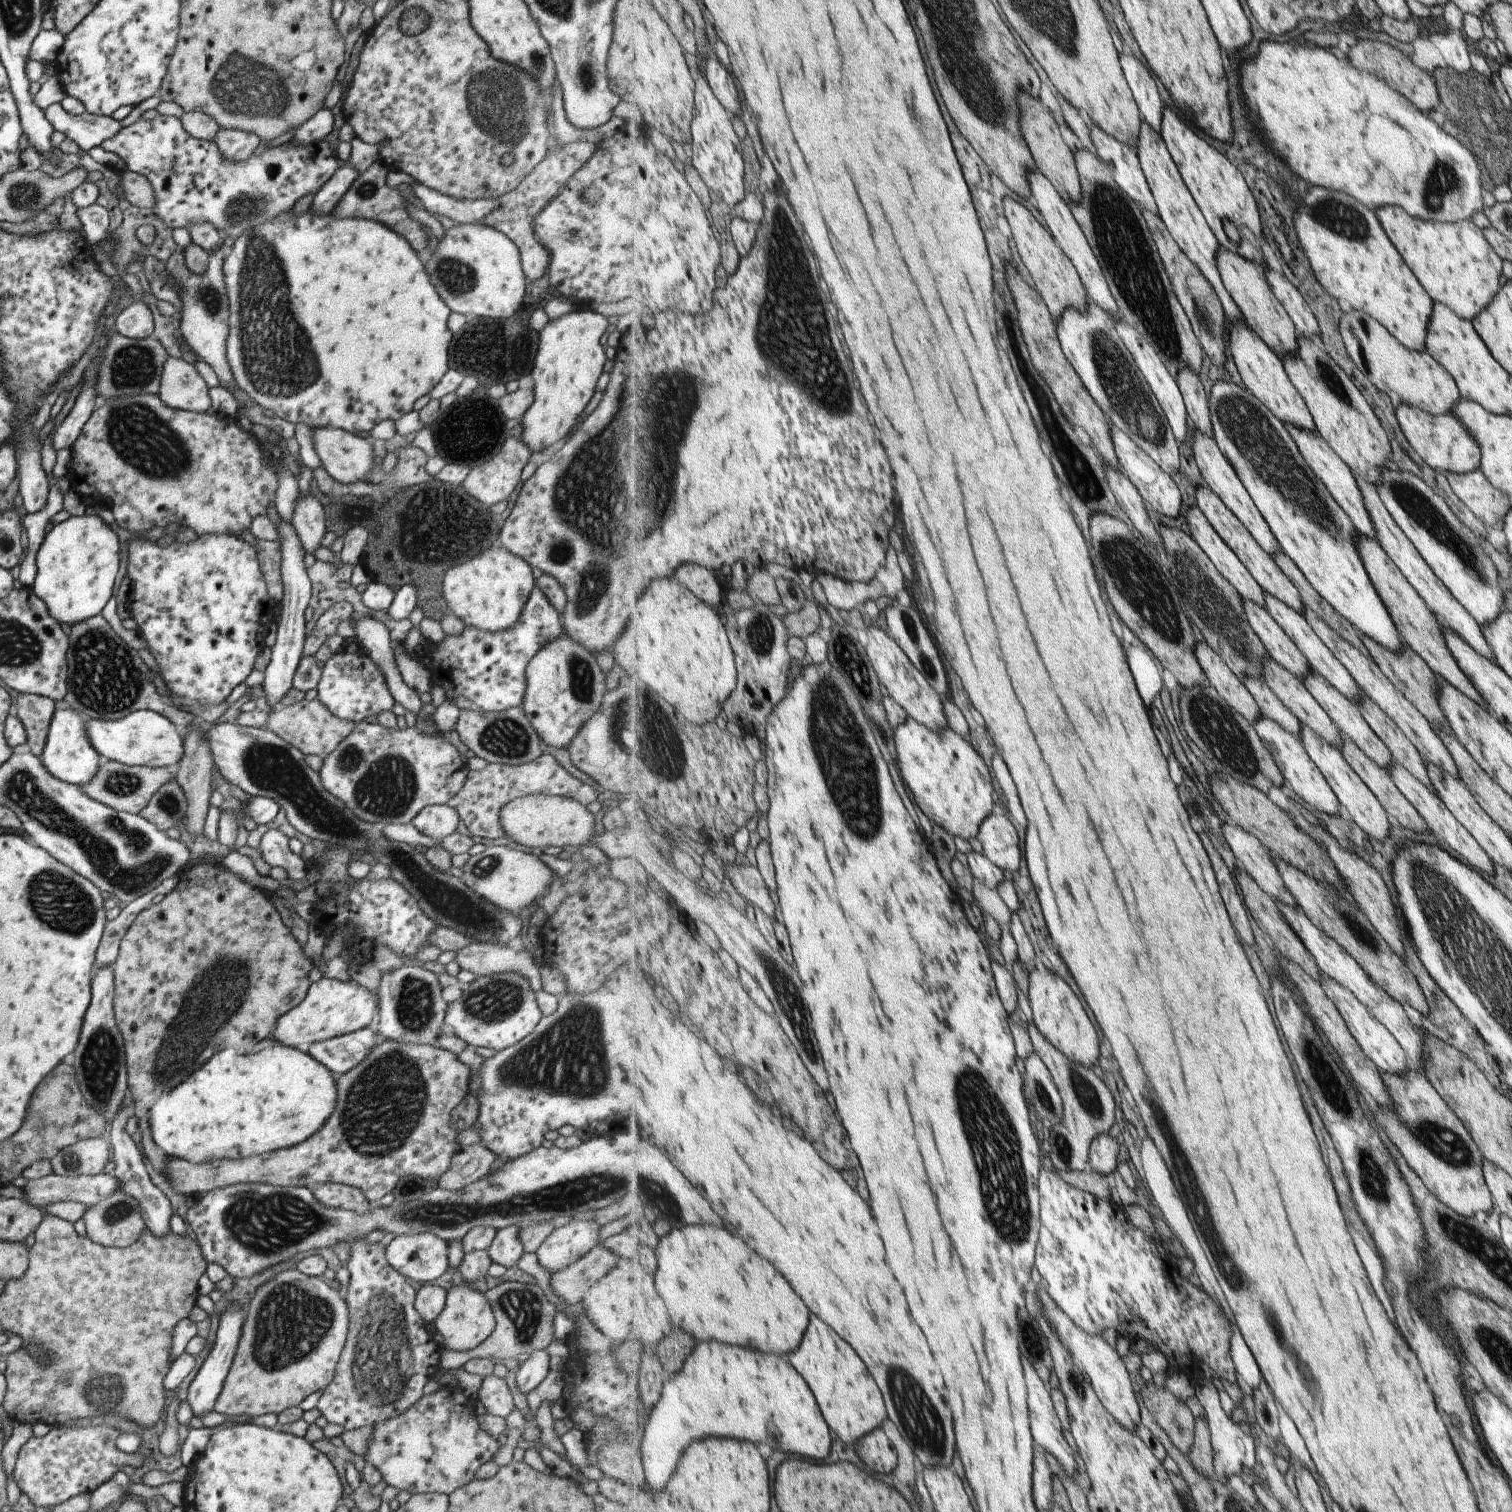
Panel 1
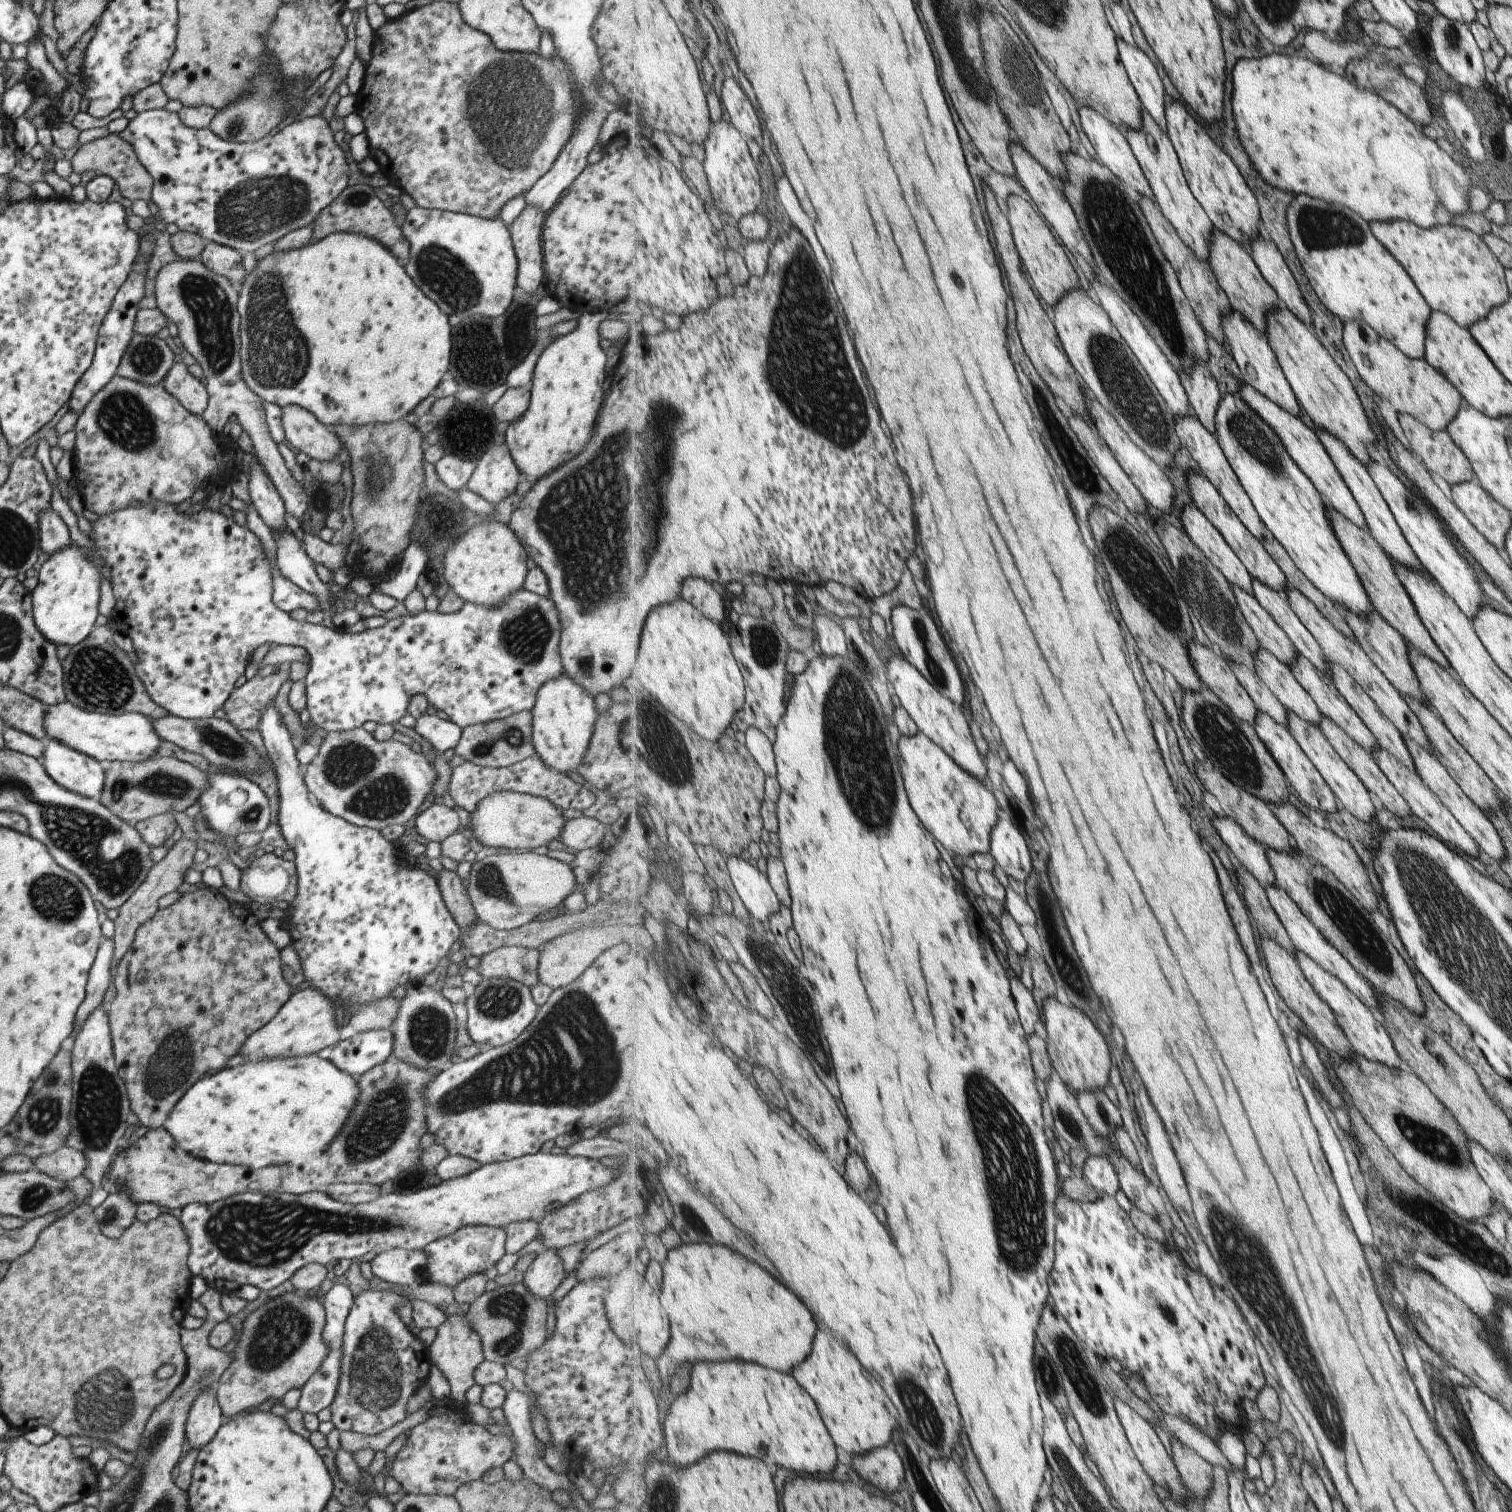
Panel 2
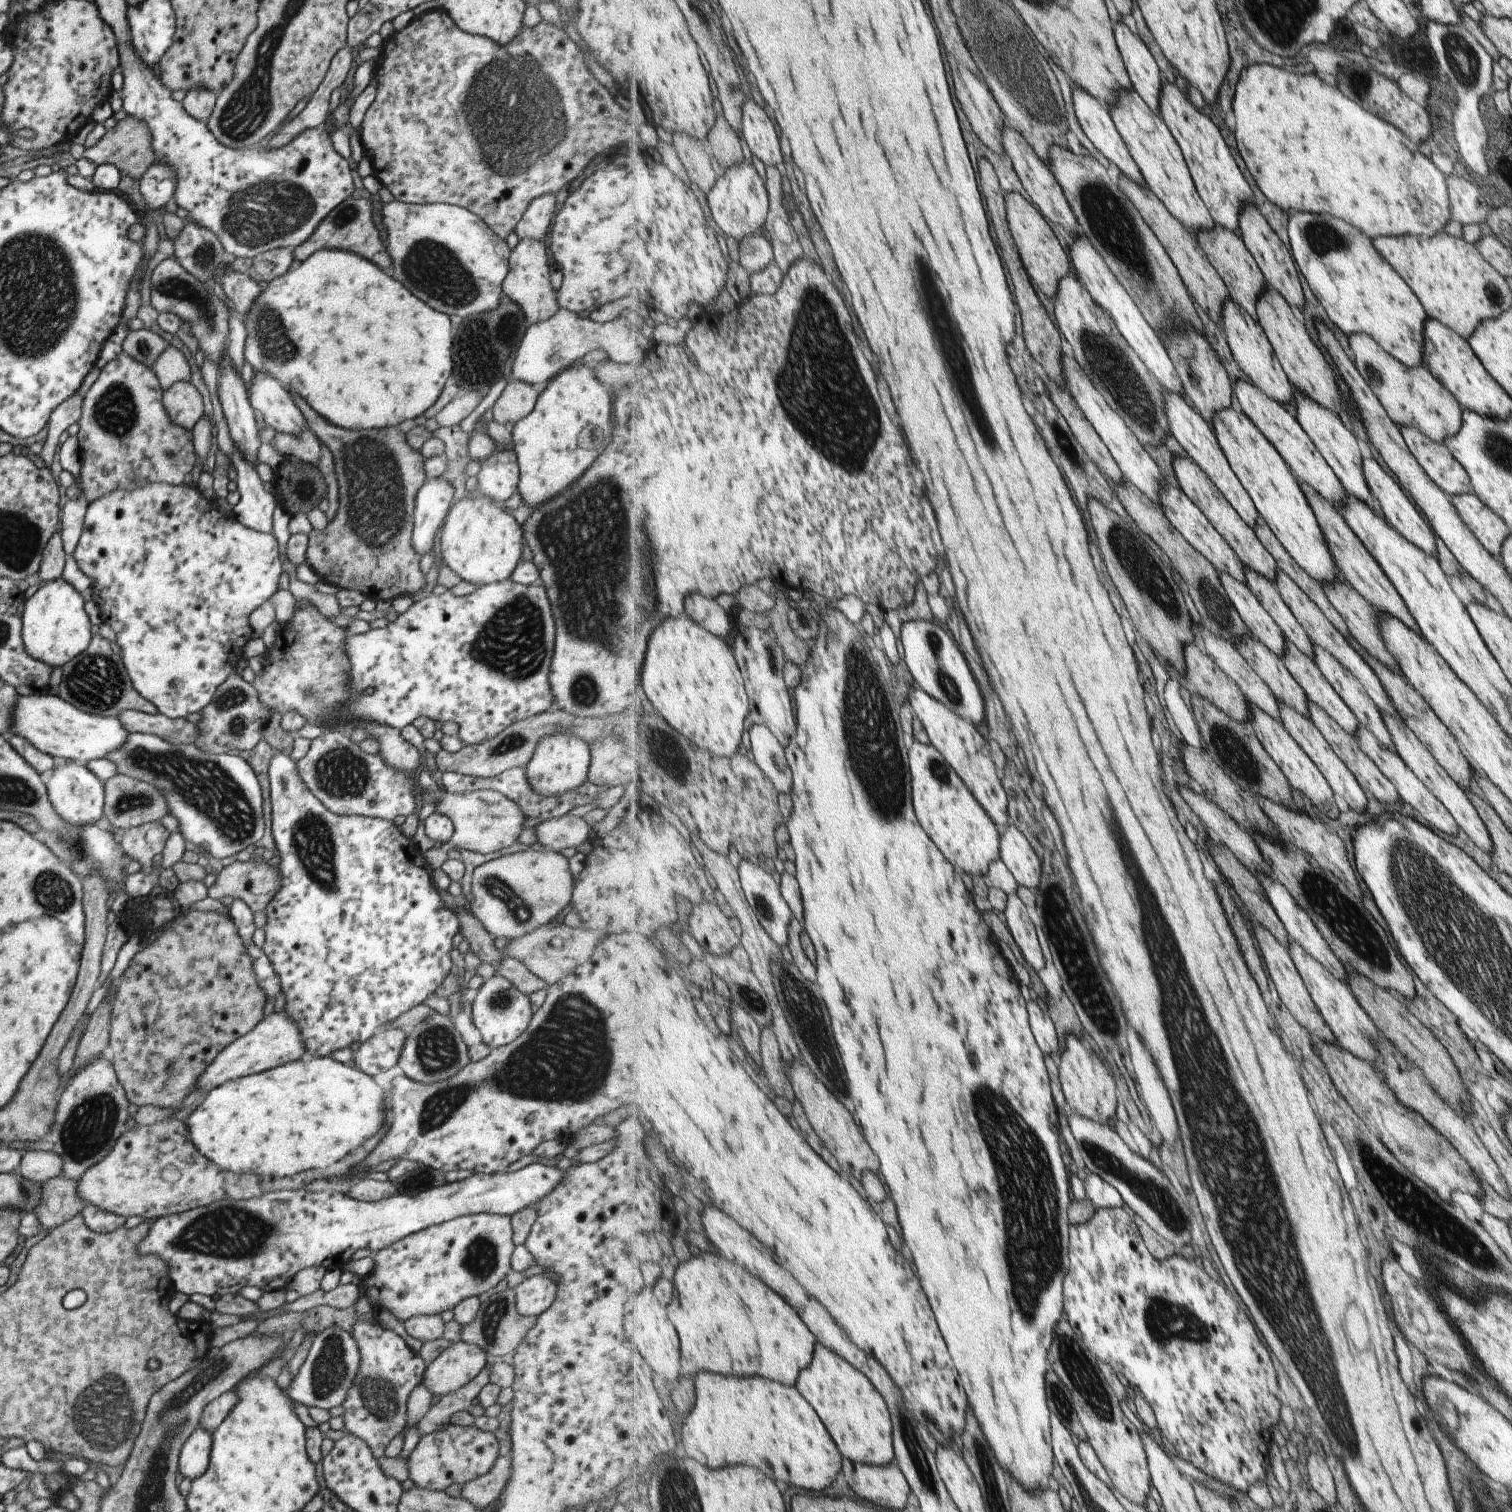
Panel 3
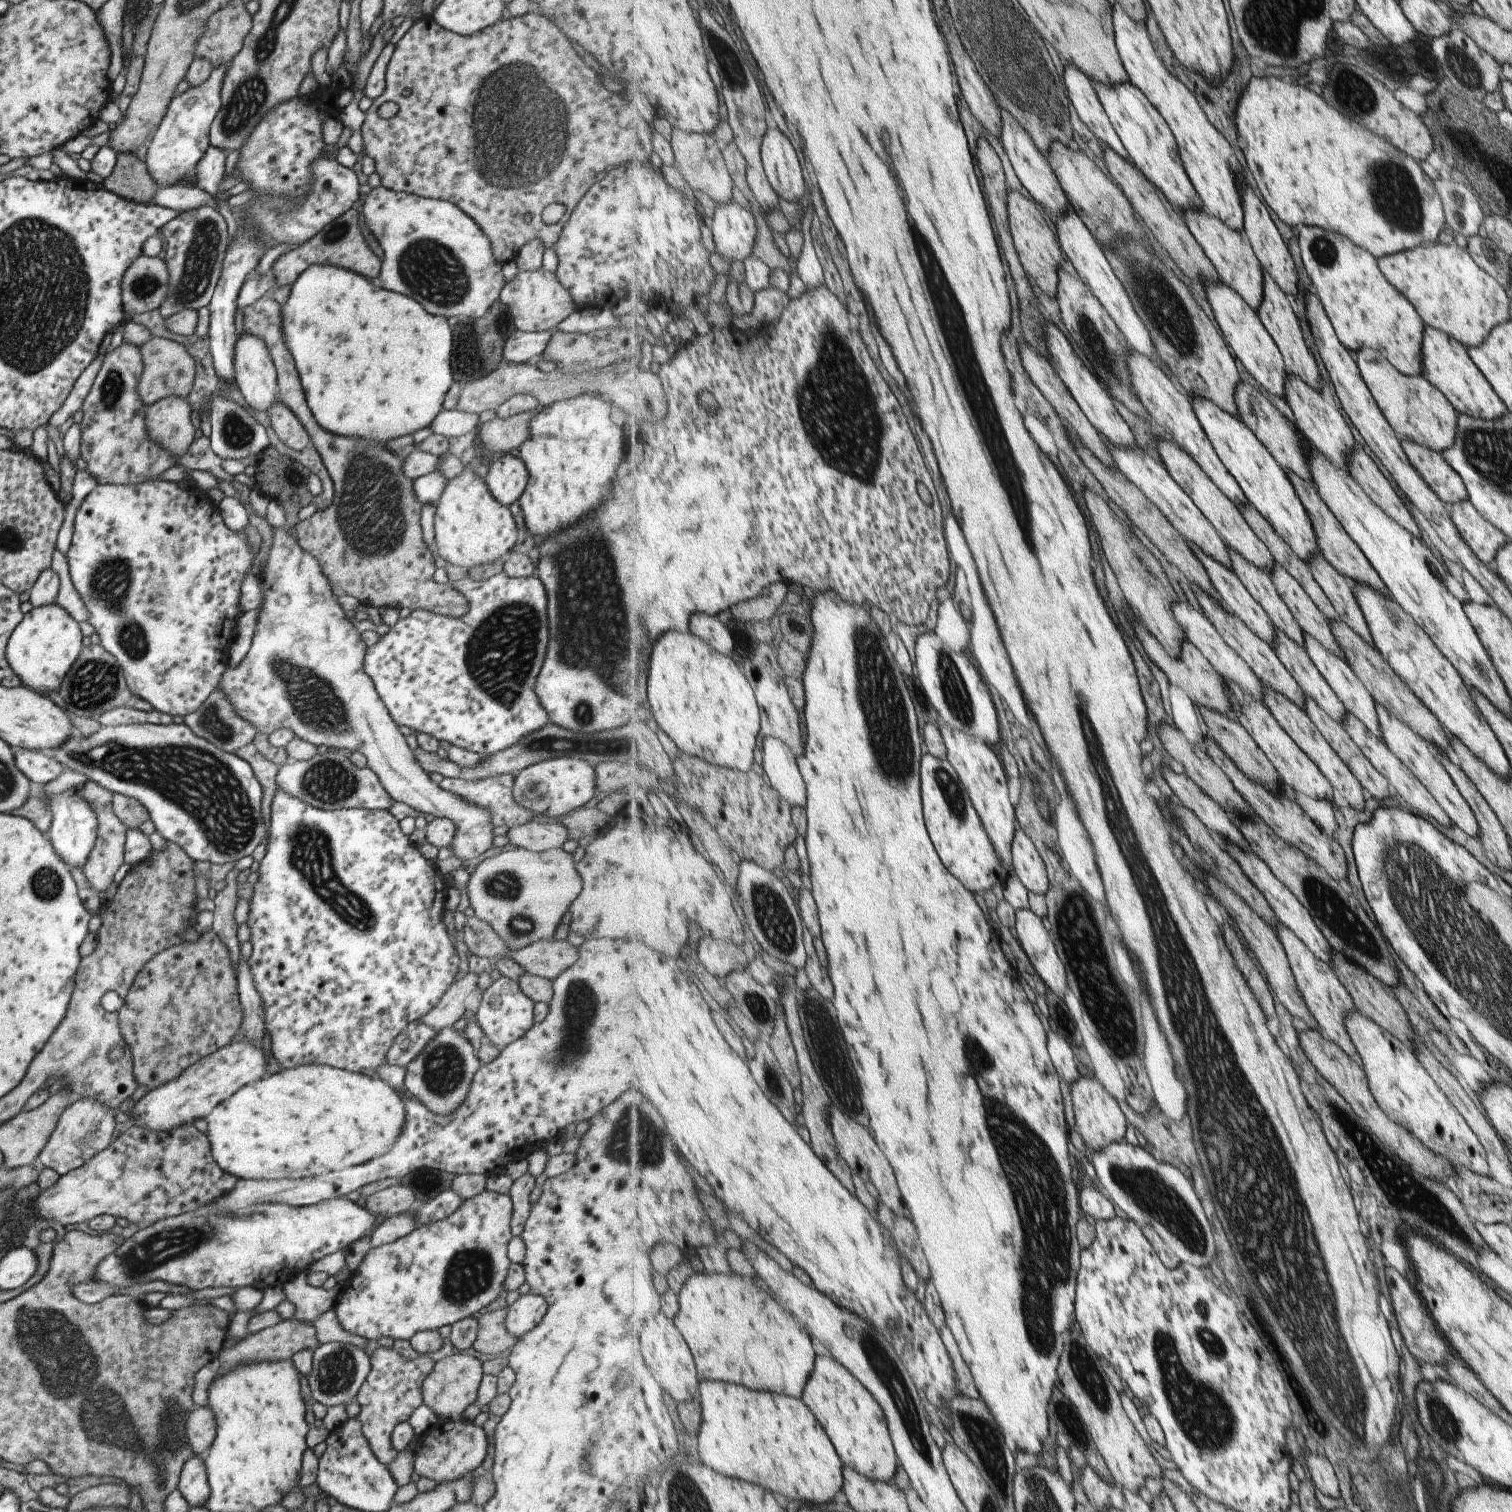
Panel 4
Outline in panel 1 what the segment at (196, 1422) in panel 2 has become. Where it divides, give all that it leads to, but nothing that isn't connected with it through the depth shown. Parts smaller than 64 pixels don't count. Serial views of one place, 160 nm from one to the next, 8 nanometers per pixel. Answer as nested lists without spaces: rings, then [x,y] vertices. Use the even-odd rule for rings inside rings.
[[[230,1305],[225,1311],[221,1311],[222,1315],[216,1328],[216,1339],[213,1342],[213,1346],[188,1386],[185,1399],[191,1408],[192,1416],[200,1418],[203,1414],[213,1410],[216,1398],[219,1396],[222,1387],[222,1382],[233,1360],[239,1340],[240,1328],[243,1325],[243,1310],[245,1309],[238,1305]]]

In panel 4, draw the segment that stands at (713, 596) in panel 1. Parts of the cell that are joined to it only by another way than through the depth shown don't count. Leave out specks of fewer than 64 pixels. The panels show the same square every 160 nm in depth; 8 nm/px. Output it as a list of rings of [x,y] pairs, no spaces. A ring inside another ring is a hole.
[[[707,613],[697,614],[699,616],[697,618],[693,616],[692,619],[693,628],[691,628],[691,633],[712,645],[717,652],[730,657],[735,650],[735,640],[733,640],[729,628],[723,622],[719,622],[719,618],[716,616]]]

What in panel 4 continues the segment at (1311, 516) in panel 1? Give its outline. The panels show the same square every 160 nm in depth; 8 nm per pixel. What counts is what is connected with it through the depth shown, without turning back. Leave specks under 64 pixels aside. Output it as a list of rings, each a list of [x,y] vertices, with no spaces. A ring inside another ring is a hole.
[[[1192,397],[1192,405],[1217,454],[1236,477],[1249,502],[1253,503],[1255,508],[1273,525],[1273,528],[1284,537],[1293,548],[1293,552],[1302,561],[1307,562],[1318,552],[1316,536],[1309,517],[1293,490],[1288,470],[1277,462],[1273,453],[1269,452],[1269,449],[1239,415],[1233,415],[1205,397]]]

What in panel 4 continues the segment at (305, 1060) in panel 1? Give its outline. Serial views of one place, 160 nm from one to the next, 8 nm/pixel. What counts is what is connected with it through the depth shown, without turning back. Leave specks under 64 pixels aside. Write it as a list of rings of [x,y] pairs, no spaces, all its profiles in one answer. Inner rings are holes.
[[[301,1065],[290,1069],[281,1069],[269,1077],[263,1076],[253,1084],[238,1088],[228,1099],[220,1102],[205,1117],[208,1122],[205,1136],[208,1138],[214,1161],[223,1172],[231,1176],[236,1176],[238,1179],[257,1180],[302,1179],[323,1175],[325,1172],[343,1170],[347,1167],[356,1167],[357,1164],[363,1164],[377,1156],[383,1156],[396,1143],[398,1136],[401,1134],[404,1127],[405,1109],[404,1102],[398,1092],[379,1077],[370,1078],[365,1074],[339,1070],[325,1065]]]

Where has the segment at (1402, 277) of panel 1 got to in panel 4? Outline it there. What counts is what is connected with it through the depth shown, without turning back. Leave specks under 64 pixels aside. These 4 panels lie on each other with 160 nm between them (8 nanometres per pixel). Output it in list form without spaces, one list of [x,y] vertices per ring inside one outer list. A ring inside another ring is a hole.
[[[1307,226],[1297,230],[1304,269],[1339,342],[1355,353],[1362,347],[1376,350],[1405,376],[1419,374],[1423,324],[1412,304],[1385,280],[1375,258],[1340,234]]]

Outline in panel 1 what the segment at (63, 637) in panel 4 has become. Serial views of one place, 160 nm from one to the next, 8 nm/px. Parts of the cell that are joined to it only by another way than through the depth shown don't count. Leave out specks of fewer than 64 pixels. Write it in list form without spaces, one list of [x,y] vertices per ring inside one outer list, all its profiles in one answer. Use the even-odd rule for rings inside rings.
[[[85,516],[69,517],[45,533],[45,538],[35,554],[36,576],[31,591],[45,605],[47,614],[59,624],[70,626],[85,621],[96,614],[111,598],[111,588],[119,568],[119,539],[99,518]]]

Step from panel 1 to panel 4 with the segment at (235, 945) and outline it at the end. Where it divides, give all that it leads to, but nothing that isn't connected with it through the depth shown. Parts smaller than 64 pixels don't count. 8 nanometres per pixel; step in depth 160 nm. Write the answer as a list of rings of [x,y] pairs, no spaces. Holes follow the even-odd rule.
[[[212,930],[201,934],[197,942],[185,941],[165,949],[144,964],[118,1010],[119,1032],[129,1045],[132,1073],[138,1085],[146,1086],[148,1090],[164,1085],[196,1060],[229,1044],[242,1019],[236,976],[226,948]]]

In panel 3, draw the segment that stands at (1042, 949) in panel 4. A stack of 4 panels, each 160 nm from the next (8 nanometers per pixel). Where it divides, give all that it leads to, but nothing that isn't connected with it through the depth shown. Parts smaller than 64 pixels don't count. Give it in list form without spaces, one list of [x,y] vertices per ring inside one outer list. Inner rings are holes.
[[[1018,894],[1008,896],[1008,905],[1003,916],[1027,962],[1037,973],[1045,970],[1045,956],[1039,944],[1035,924],[1027,912],[1027,905]]]

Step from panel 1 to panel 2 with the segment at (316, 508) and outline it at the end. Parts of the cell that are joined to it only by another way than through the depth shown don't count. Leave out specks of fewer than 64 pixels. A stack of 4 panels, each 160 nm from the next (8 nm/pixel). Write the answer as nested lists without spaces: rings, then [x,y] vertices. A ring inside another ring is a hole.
[[[179,259],[164,264],[157,271],[154,299],[156,308],[169,321],[174,322],[181,347],[195,358],[205,377],[204,387],[208,397],[205,410],[199,418],[212,433],[220,434],[224,423],[230,416],[235,416],[236,422],[251,440],[255,458],[261,463],[271,484],[279,493],[284,510],[297,520],[301,520],[307,504],[305,491],[285,468],[276,444],[268,433],[261,400],[249,390],[240,373],[239,317],[236,309],[238,293],[233,290],[226,278],[214,275],[198,260],[185,262]]]

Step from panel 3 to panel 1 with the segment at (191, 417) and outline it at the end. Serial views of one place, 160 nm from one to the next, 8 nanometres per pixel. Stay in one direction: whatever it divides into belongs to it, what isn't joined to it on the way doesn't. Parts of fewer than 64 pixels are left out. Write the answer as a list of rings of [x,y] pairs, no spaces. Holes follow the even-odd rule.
[[[167,356],[160,374],[157,396],[174,409],[203,413],[210,406],[208,386],[194,365]]]

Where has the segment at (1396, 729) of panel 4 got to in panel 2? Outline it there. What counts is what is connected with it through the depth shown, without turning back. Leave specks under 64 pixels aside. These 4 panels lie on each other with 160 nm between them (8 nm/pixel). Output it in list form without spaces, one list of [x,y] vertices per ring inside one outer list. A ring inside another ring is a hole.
[[[1403,736],[1403,739],[1407,745],[1408,752],[1411,754],[1414,770],[1423,781],[1423,784],[1445,805],[1445,808],[1453,815],[1459,826],[1465,832],[1468,832],[1470,837],[1473,837],[1478,848],[1481,848],[1487,856],[1499,862],[1504,857],[1505,851],[1495,826],[1487,820],[1487,817],[1483,814],[1483,810],[1476,804],[1473,804],[1473,801],[1469,800],[1468,796],[1465,796],[1465,793],[1458,787],[1456,781],[1449,776],[1444,765],[1437,760],[1434,754],[1426,751],[1421,745],[1415,744],[1408,736]]]

